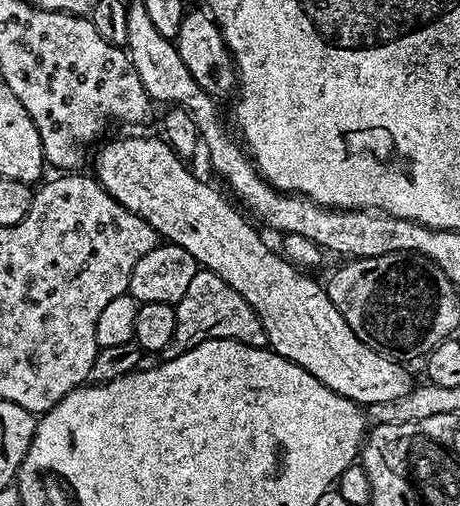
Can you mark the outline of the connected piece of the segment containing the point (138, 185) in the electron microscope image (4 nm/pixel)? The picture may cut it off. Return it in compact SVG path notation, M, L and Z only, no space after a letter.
M123 136L120 140L111 140L99 152L99 172L97 179L125 210L145 218L149 226L158 232L164 241L180 244L206 271L215 272L237 294L249 302L249 306L257 315L267 335L267 343L271 351L291 360L304 368L313 378L317 378L329 390L349 398L355 404L366 406L377 402L393 402L413 387L413 379L406 372L400 361L383 356L377 350L365 346L353 330L349 330L349 322L341 318L341 310L329 302L329 294L322 283L314 280L314 275L300 270L286 256L275 252L259 237L259 232L214 188L203 180L198 180L184 161L171 149L166 140L155 136Z

